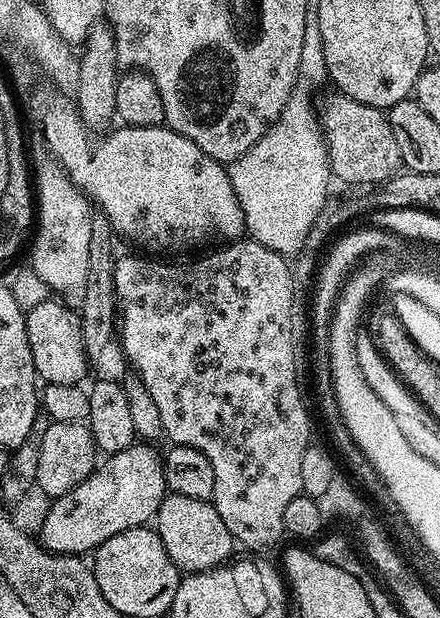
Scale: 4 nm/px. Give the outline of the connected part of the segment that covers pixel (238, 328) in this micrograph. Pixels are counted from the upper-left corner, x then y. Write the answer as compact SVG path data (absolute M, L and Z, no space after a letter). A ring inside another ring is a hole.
M241 237L231 243L225 243L217 246L215 249L209 250L207 253L200 253L197 259L188 259L185 263L167 263L164 257L149 257L144 253L136 253L140 255L124 255L122 254L115 260L113 269L113 289L116 297L116 309L118 312L118 344L125 360L134 368L135 374L146 385L146 389L150 389L150 397L154 397L154 401L158 404L158 414L162 417L162 425L164 426L164 434L175 445L186 445L198 449L202 453L206 453L206 457L210 461L210 465L214 465L214 493L210 502L218 509L218 517L222 517L222 522L226 524L226 529L230 529L233 540L237 544L240 543L244 547L249 547L252 551L260 551L263 547L272 547L280 538L285 538L286 532L282 517L286 514L286 505L290 505L290 501L294 501L294 497L302 494L304 486L302 485L302 453L306 453L306 449L310 445L308 439L312 435L312 423L308 420L308 407L304 404L304 395L300 392L300 383L296 380L296 347L292 344L292 271L288 268L289 260L283 255L279 255L276 251L271 251L266 245L262 245L251 237Z

